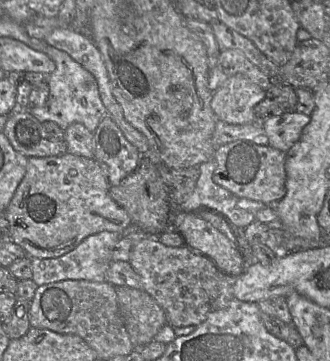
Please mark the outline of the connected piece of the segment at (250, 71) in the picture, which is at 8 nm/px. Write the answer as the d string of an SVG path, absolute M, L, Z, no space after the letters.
M227 49L220 52L216 66L209 71L209 89L216 91L228 78L236 74L246 76L264 91L272 85L272 80L252 64L242 51Z

